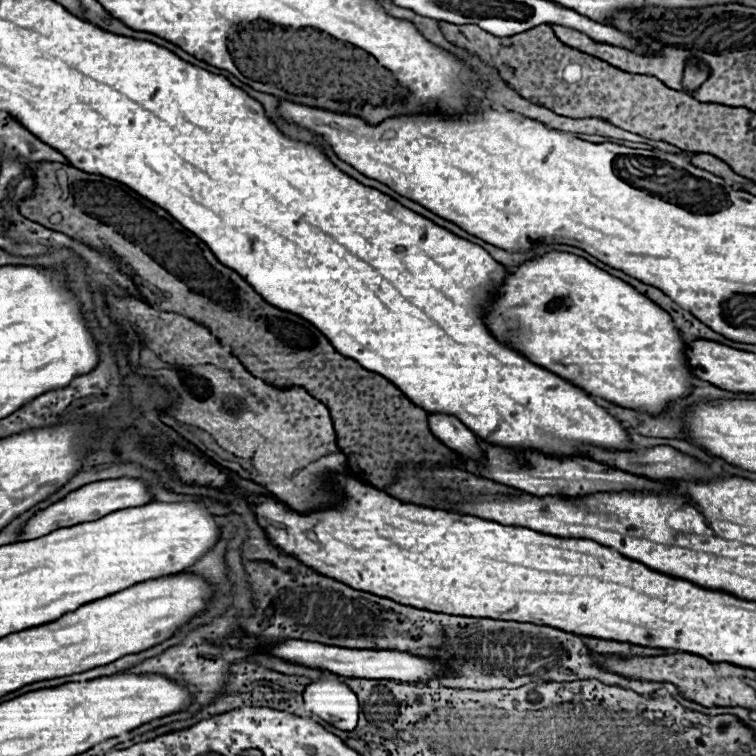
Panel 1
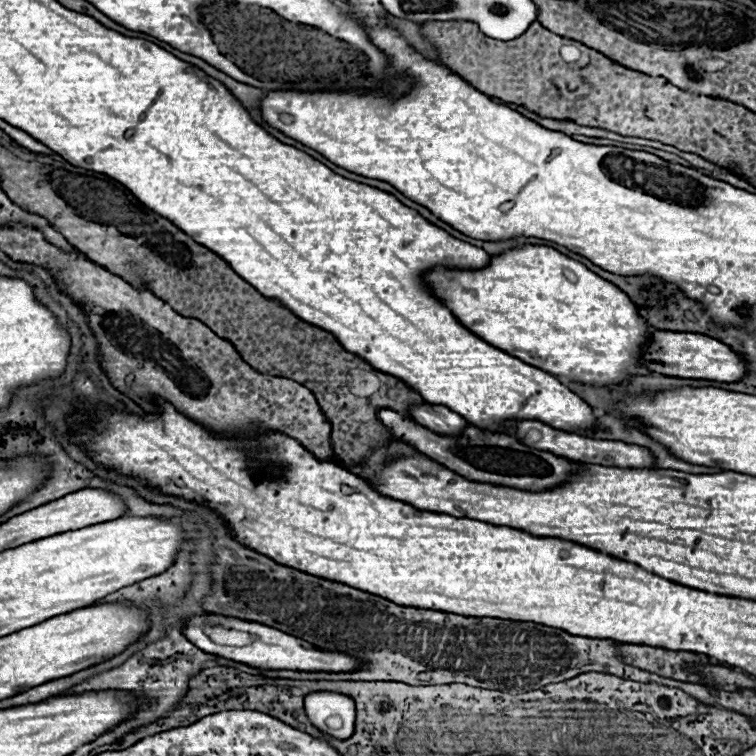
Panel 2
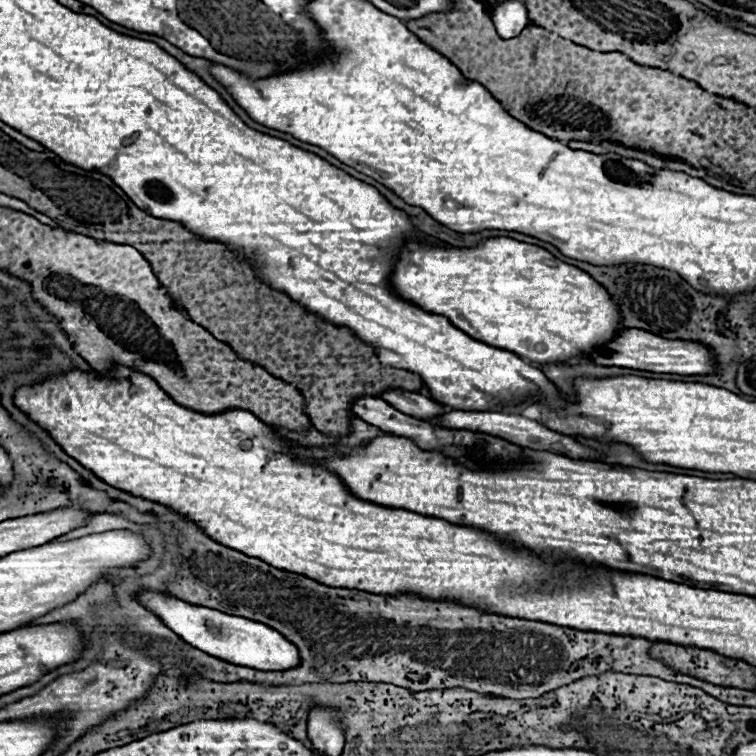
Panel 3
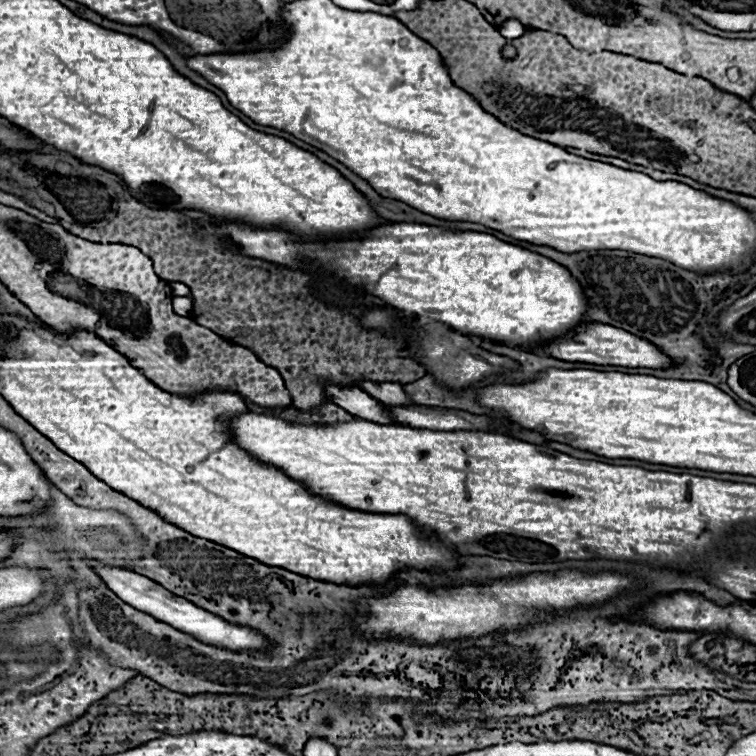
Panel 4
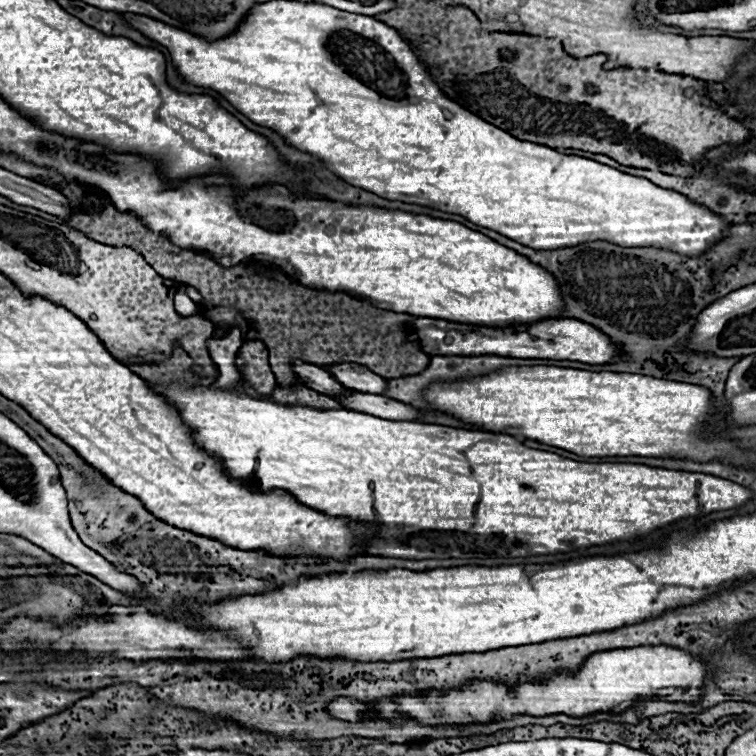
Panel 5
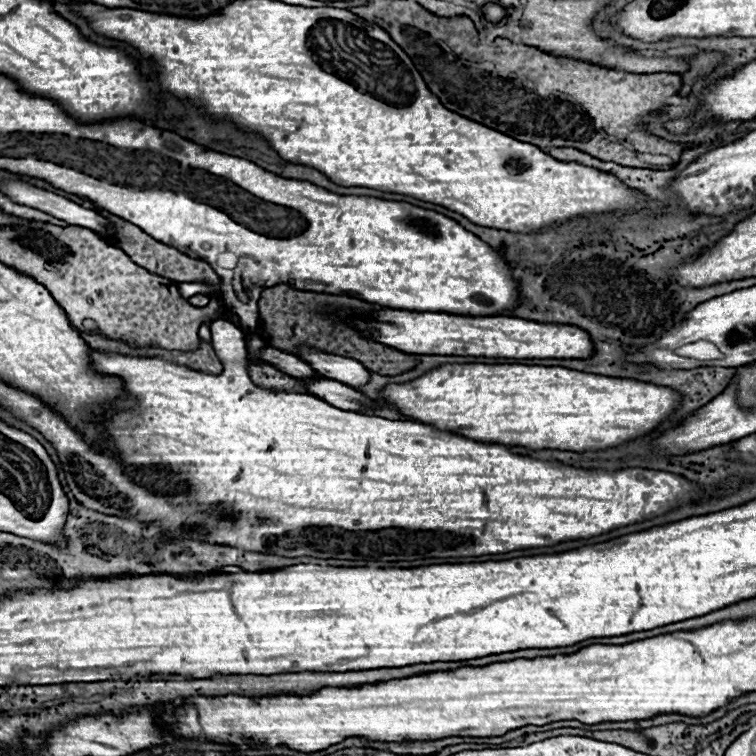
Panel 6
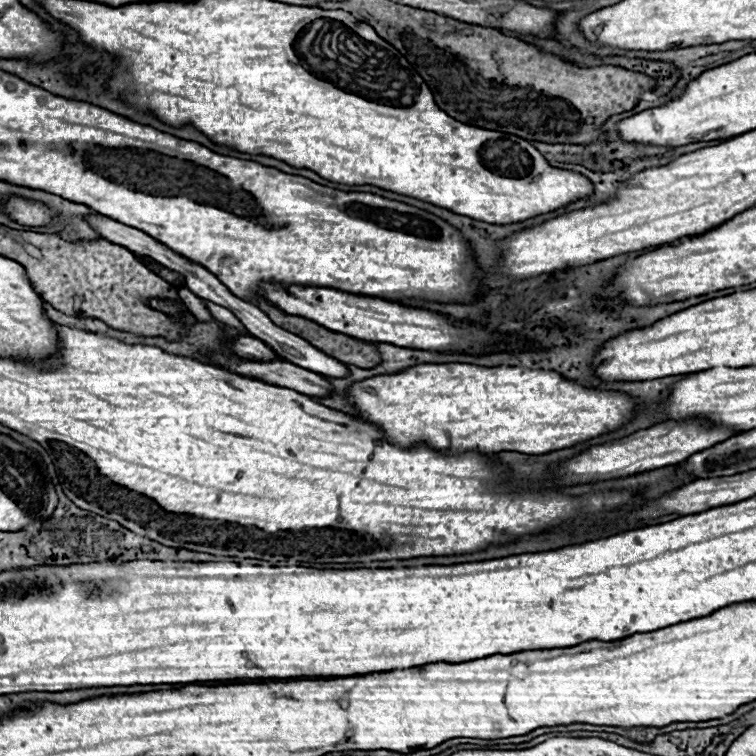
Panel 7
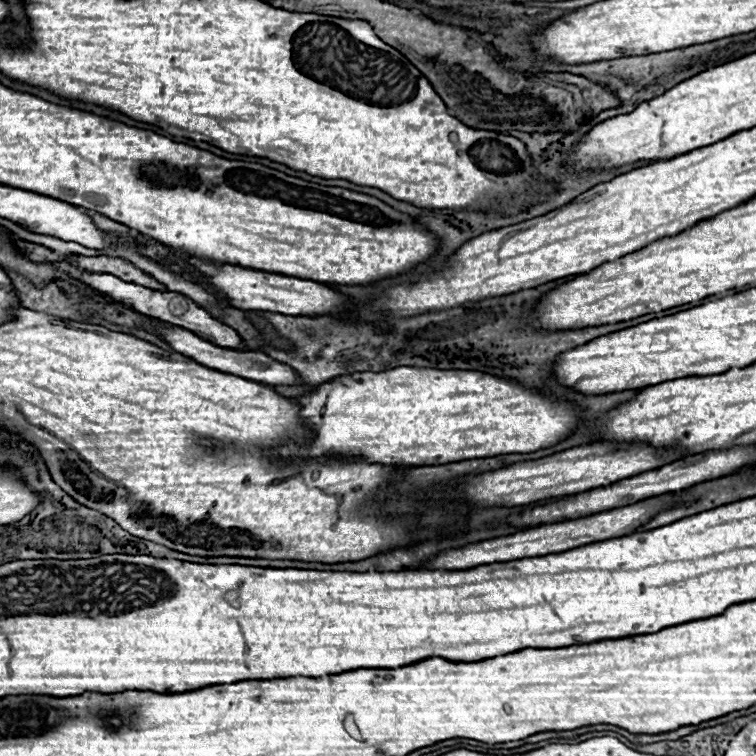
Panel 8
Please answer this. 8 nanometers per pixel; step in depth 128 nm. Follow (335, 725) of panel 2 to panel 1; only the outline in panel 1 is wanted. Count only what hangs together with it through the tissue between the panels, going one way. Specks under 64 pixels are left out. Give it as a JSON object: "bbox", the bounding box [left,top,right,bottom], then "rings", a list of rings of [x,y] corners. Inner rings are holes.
{"bbox":[304,670,358,732],"rings":[[[324,670],[324,678],[314,680],[304,690],[304,704],[314,716],[332,724],[338,730],[350,732],[358,722],[358,700],[356,694],[338,680],[336,674]]]}

